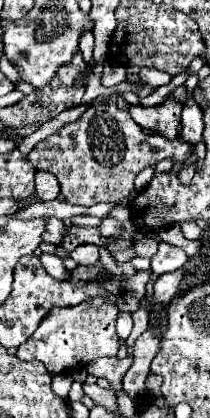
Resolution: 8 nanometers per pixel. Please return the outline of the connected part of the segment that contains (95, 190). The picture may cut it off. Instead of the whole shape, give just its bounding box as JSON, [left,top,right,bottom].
[28,94,190,206]

